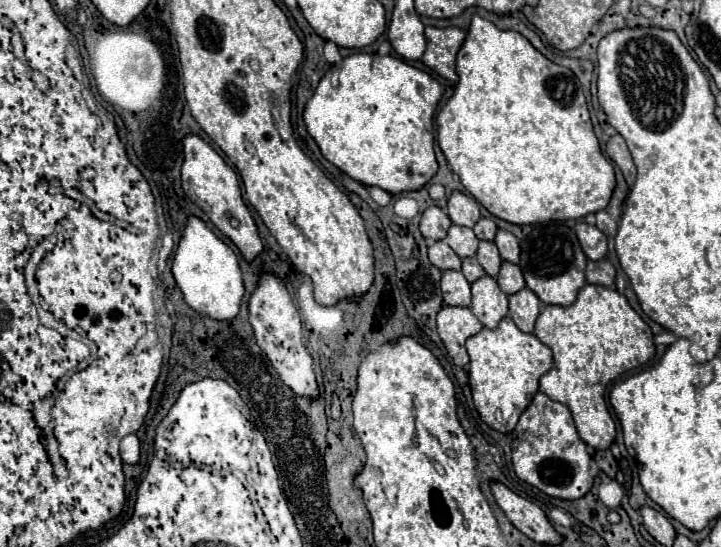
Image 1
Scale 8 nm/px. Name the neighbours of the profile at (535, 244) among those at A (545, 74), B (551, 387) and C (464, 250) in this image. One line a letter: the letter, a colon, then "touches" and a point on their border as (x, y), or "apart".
A: touches (546, 221)
B: touches (569, 304)
C: apart

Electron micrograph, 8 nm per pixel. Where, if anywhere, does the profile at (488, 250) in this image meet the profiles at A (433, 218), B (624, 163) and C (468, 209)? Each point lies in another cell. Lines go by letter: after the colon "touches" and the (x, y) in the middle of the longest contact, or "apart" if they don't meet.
A: apart
B: apart
C: apart

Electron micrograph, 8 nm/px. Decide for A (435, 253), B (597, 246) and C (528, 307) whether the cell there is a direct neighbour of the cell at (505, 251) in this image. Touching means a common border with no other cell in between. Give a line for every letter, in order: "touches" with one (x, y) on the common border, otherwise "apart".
A: apart
B: apart
C: apart

